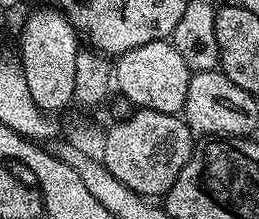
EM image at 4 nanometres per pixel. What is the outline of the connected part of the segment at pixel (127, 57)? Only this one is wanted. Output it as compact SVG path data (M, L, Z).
M167 40L142 43L134 51L119 54L114 61L114 85L136 109L153 109L179 114L186 103L186 87L190 70L182 63L182 55Z

